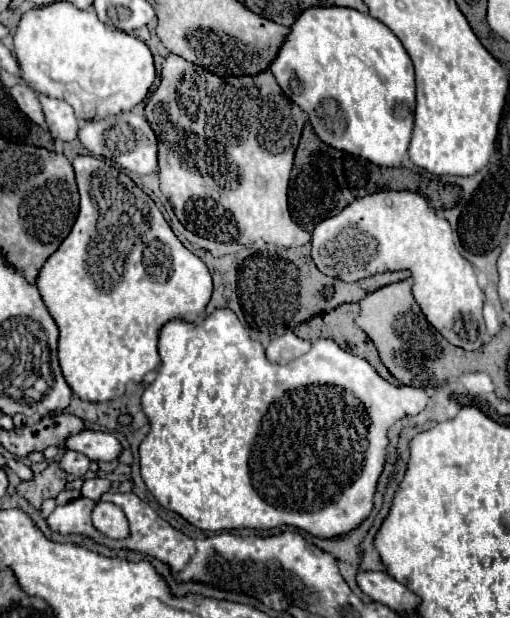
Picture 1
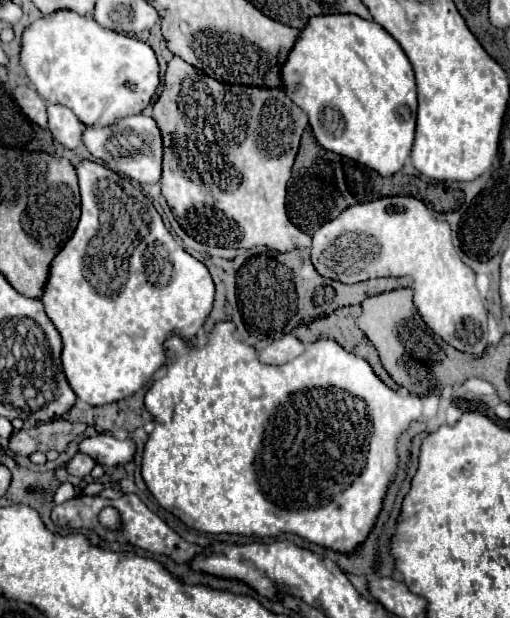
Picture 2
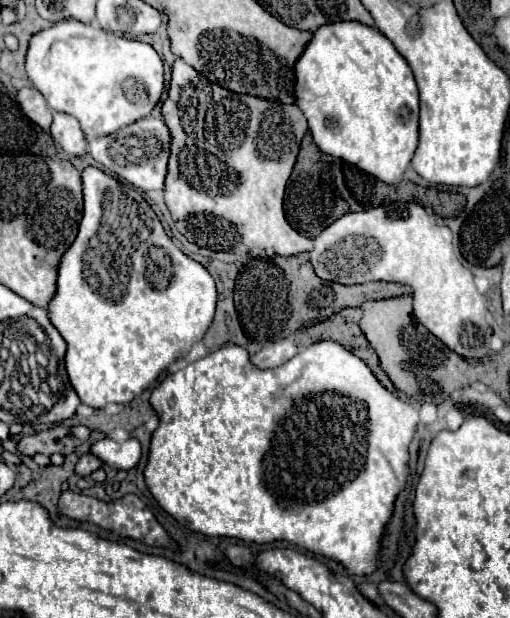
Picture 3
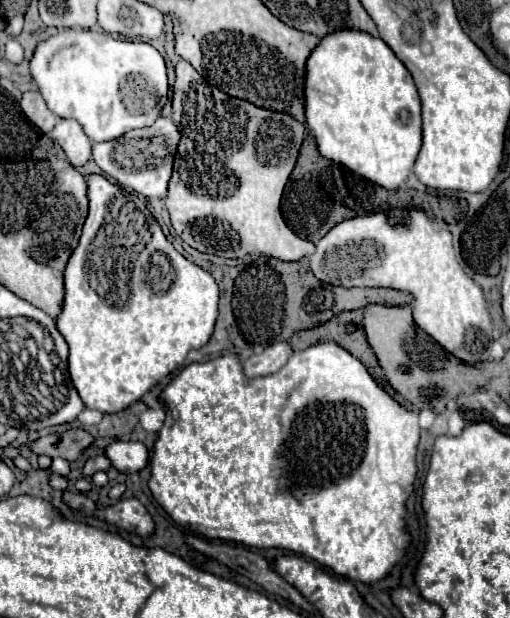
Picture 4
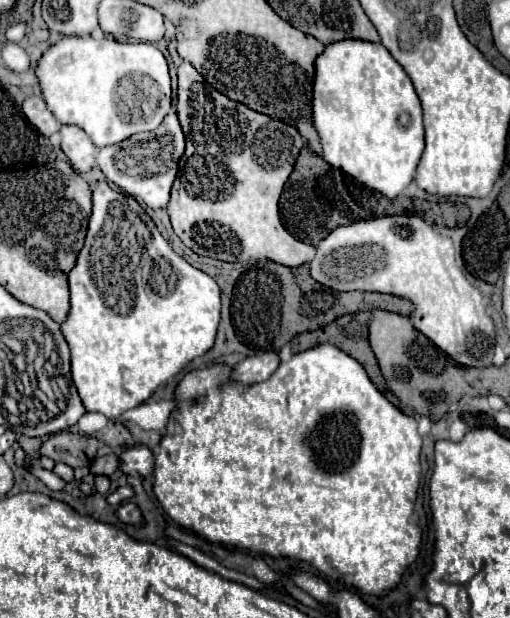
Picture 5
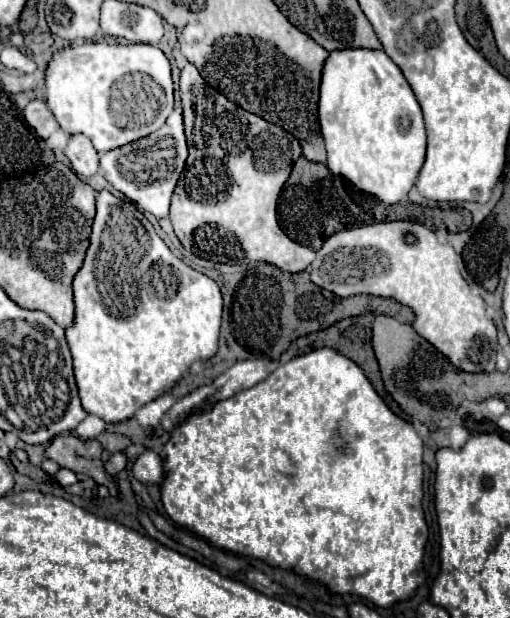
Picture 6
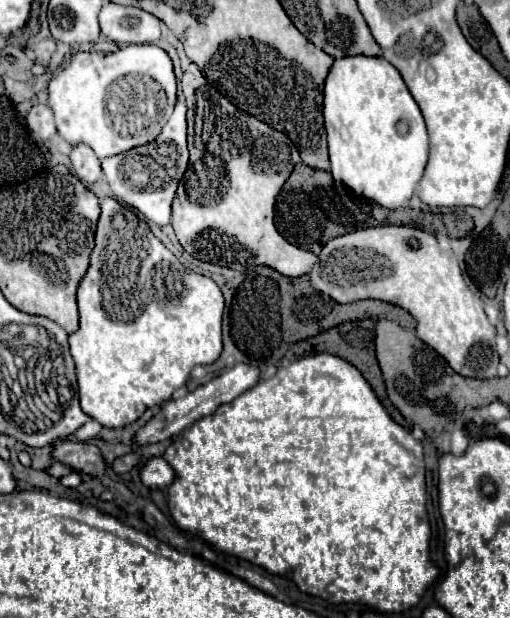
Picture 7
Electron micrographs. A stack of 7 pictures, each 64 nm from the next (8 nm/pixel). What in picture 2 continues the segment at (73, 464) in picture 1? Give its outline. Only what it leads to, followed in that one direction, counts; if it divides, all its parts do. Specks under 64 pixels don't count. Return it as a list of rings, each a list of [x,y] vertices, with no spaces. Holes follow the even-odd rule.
[[[78,452],[78,454],[74,454],[72,460],[66,464],[66,472],[68,472],[68,474],[74,474],[74,476],[78,476],[78,478],[84,478],[86,474],[90,474],[90,470],[92,470],[94,464],[96,464],[96,462],[94,462],[90,456]]]

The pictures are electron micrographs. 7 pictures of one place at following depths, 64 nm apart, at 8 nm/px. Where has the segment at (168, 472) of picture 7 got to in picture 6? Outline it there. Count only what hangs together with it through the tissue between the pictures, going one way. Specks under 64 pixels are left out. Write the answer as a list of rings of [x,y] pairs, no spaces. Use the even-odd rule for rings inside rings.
[[[144,450],[134,462],[132,462],[132,474],[134,478],[138,478],[140,482],[152,482],[152,484],[160,484],[164,470],[162,470],[162,462],[160,456],[152,450]]]

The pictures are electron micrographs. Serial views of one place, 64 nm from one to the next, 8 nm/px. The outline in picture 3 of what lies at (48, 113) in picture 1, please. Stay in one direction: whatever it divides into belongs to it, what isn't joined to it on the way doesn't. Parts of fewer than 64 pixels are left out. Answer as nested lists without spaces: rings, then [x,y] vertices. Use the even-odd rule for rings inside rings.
[[[54,112],[50,134],[54,142],[58,142],[62,150],[70,156],[80,156],[86,152],[86,136],[80,128],[80,122],[74,116],[64,112]]]

